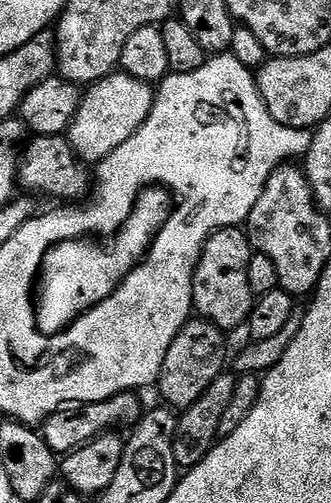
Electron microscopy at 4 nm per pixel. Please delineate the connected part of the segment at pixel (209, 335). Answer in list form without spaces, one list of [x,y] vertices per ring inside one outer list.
[[[203,319],[189,320],[188,324],[182,327],[182,331],[178,331],[174,343],[170,343],[170,351],[166,351],[166,359],[160,368],[158,390],[160,389],[160,397],[164,400],[161,402],[165,406],[183,411],[198,403],[198,399],[202,399],[202,391],[206,391],[206,387],[210,387],[210,383],[214,383],[214,379],[218,379],[218,375],[225,372],[224,360],[228,357],[228,345],[224,342],[224,337],[226,337],[225,330]]]

